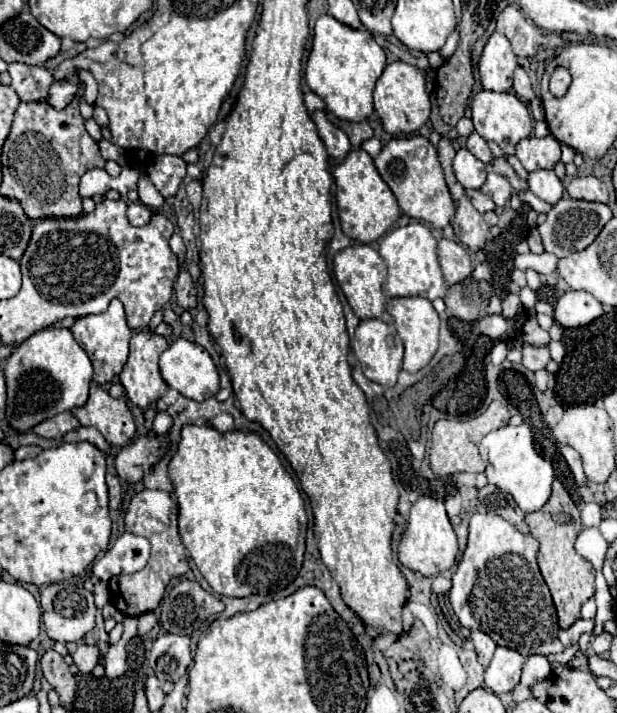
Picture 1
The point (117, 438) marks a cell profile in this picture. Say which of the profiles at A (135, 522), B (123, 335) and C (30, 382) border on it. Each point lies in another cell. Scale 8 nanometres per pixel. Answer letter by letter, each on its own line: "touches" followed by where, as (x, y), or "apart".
A: apart
B: touches (98, 384)
C: touches (87, 398)

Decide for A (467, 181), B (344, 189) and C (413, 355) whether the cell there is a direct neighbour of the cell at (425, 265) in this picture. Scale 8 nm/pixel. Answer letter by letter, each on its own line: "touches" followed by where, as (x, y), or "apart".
A: apart
B: touches (384, 234)
C: touches (412, 295)

